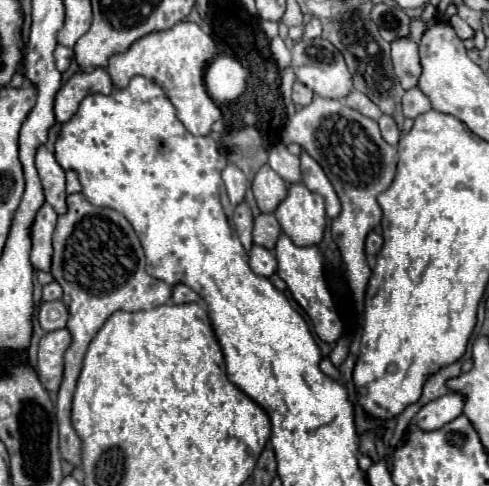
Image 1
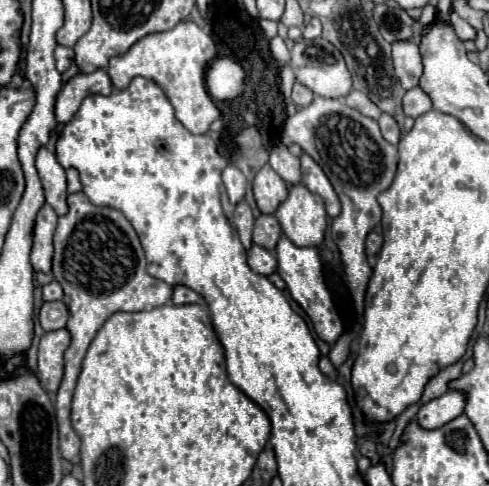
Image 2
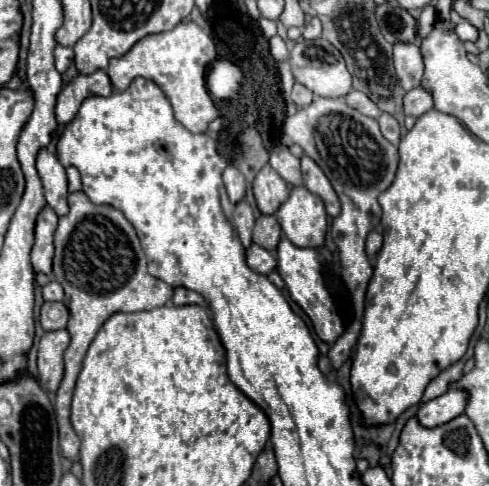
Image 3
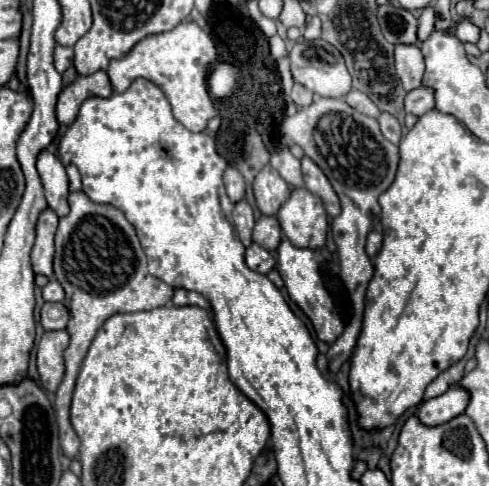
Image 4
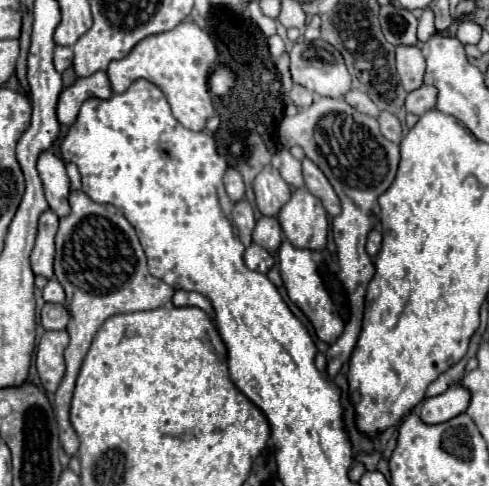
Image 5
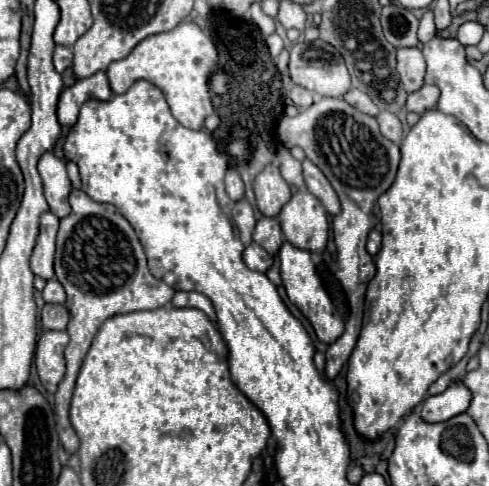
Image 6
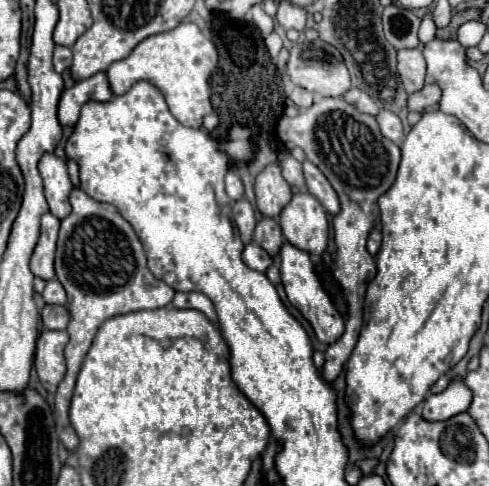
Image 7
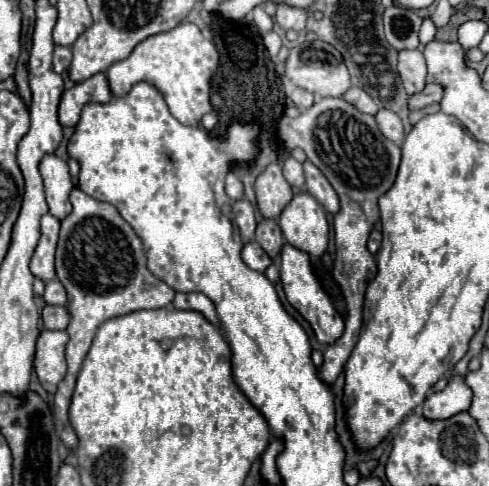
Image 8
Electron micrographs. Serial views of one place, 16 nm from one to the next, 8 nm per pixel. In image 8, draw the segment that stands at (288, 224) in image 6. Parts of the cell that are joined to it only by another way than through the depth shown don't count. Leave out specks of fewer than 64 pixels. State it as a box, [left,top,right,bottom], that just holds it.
[278,192,328,256]

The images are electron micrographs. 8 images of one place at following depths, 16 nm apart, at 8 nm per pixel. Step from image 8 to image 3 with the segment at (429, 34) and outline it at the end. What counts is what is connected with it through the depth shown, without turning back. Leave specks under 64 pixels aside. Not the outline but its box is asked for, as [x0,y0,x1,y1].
[418,6,436,40]

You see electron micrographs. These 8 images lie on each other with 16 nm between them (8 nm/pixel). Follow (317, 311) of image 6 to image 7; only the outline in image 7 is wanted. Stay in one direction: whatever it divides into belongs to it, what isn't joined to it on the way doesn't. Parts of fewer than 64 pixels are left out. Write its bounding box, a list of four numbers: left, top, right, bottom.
[280,244,344,344]

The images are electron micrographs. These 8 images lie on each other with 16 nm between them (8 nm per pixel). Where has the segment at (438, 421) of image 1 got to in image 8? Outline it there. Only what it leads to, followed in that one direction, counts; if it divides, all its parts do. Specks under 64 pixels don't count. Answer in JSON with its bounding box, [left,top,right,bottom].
[422,374,472,420]

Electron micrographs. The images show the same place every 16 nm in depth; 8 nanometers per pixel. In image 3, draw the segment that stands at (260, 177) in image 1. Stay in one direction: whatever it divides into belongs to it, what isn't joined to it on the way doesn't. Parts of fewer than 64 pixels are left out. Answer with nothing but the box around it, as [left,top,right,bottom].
[254,164,290,214]

